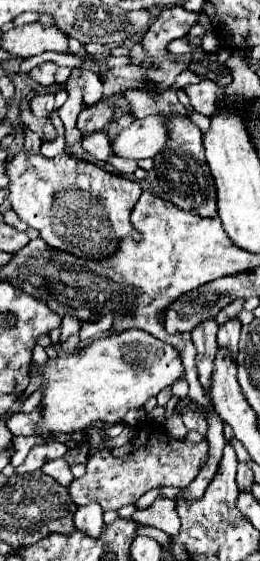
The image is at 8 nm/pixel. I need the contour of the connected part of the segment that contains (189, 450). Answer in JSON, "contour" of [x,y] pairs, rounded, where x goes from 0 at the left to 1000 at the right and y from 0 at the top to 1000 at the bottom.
{"contour":[[[538,756],[508,784],[500,809],[438,816],[423,806],[369,806],[331,824],[331,845],[285,856],[262,870],[292,902],[377,895],[400,909],[454,909],[485,898],[515,898],[554,877],[585,870],[665,866],[712,870],[762,847],[777,829],[800,818],[800,788],[762,791],[731,784],[662,781],[615,756]]]}

